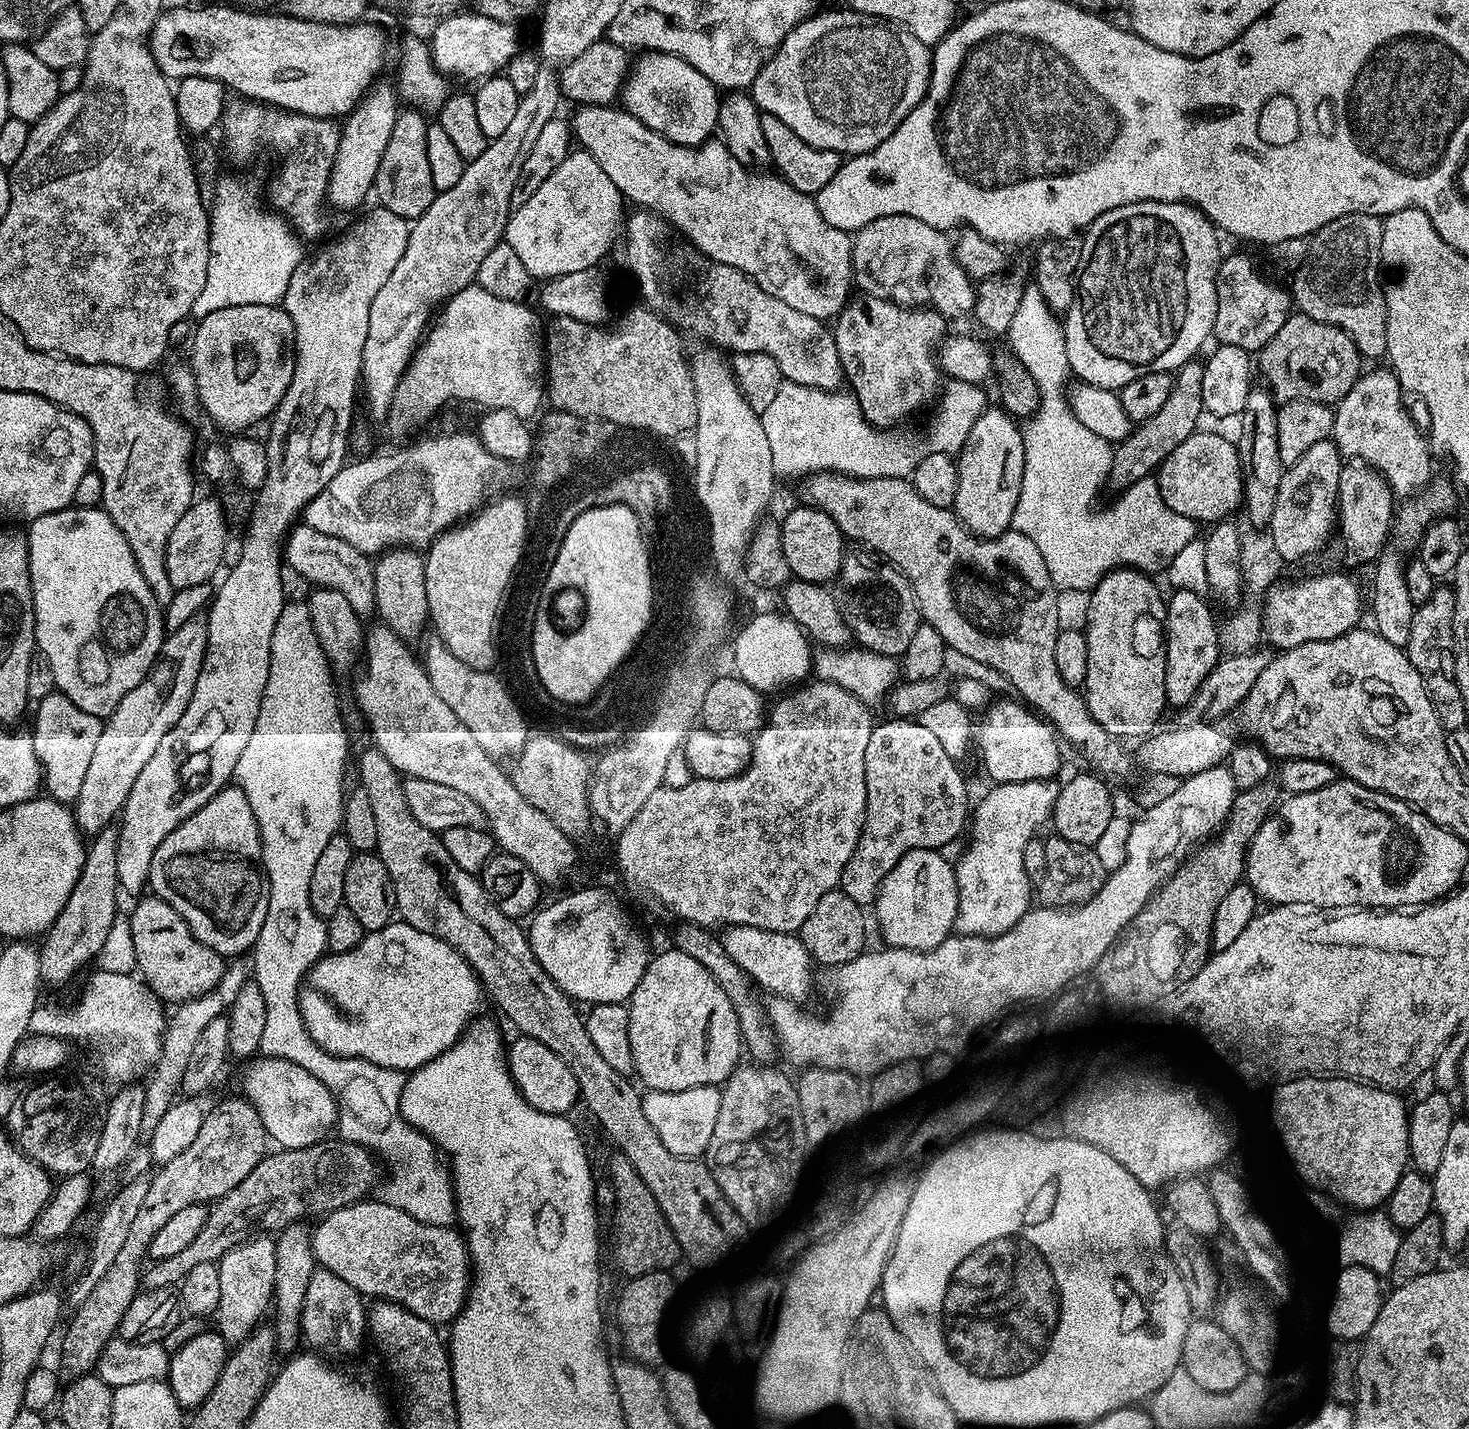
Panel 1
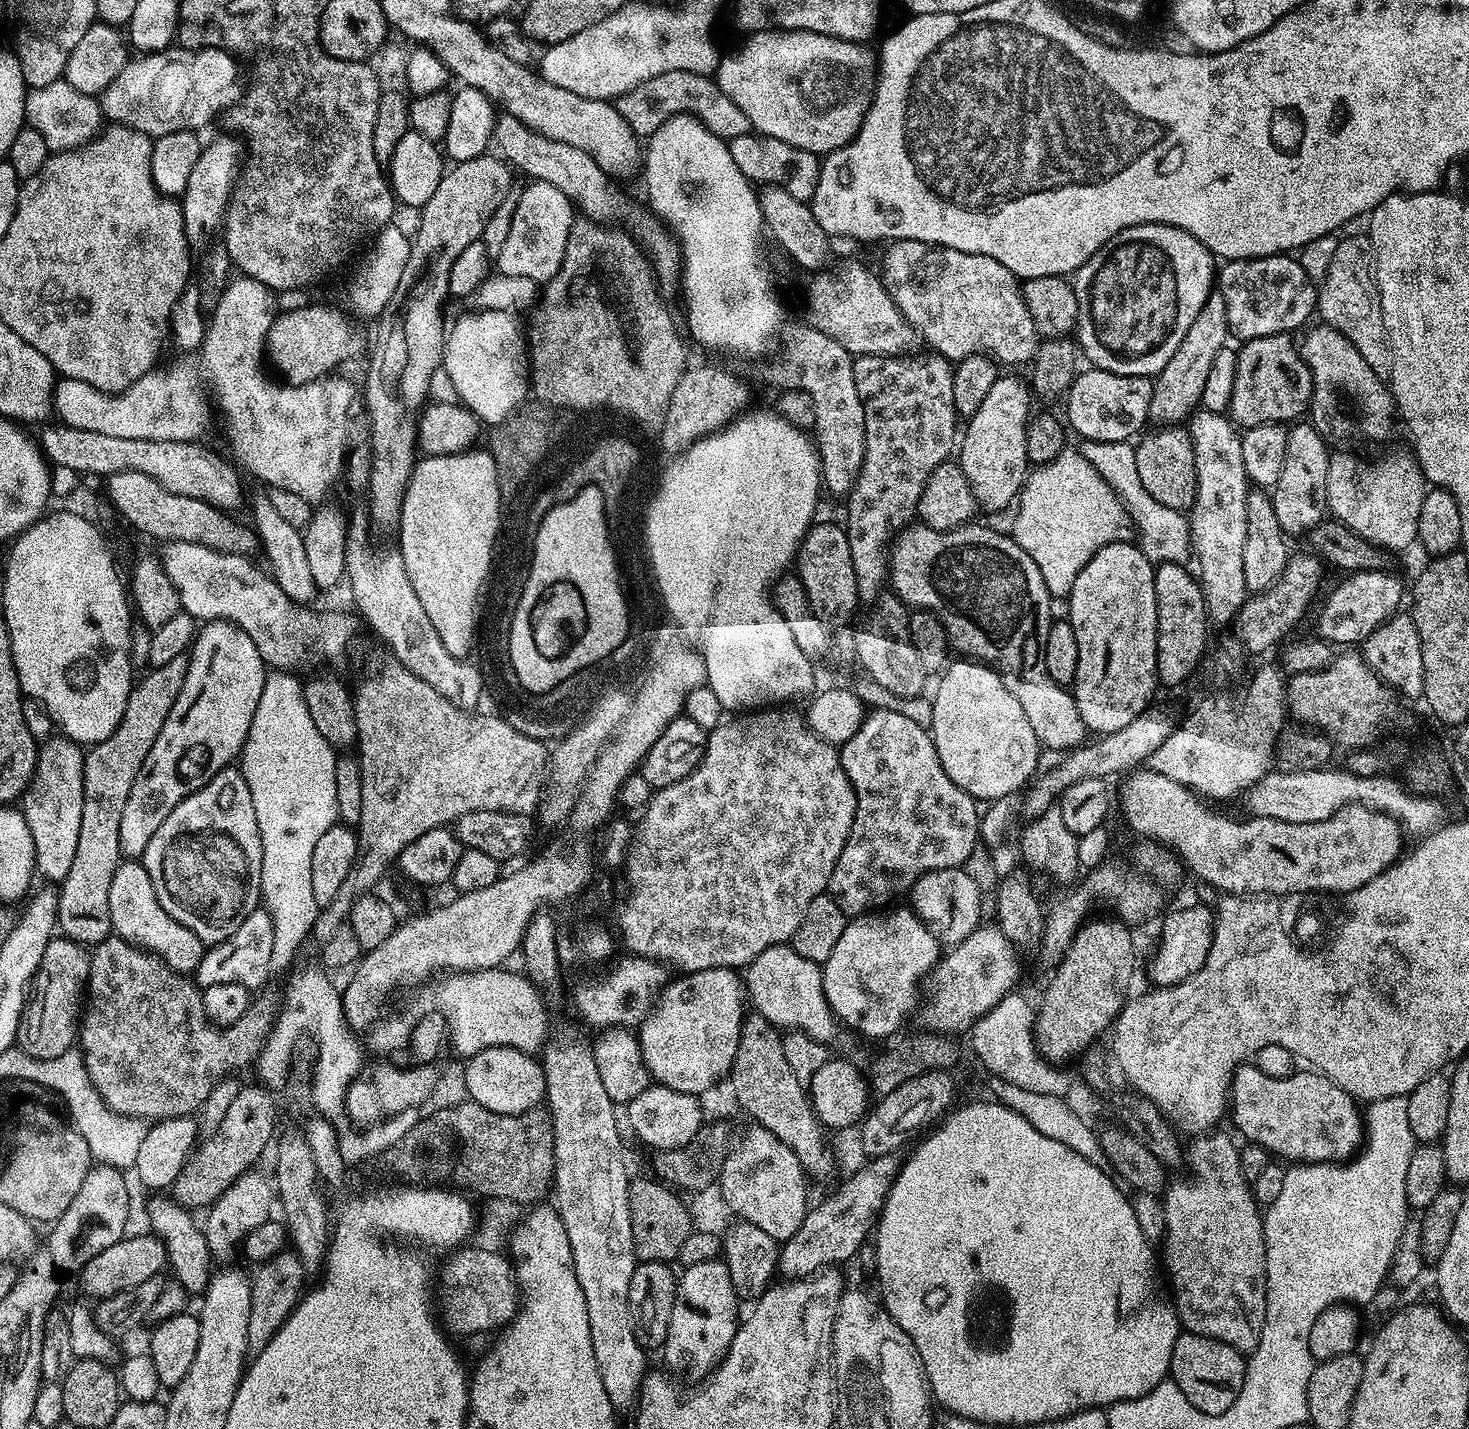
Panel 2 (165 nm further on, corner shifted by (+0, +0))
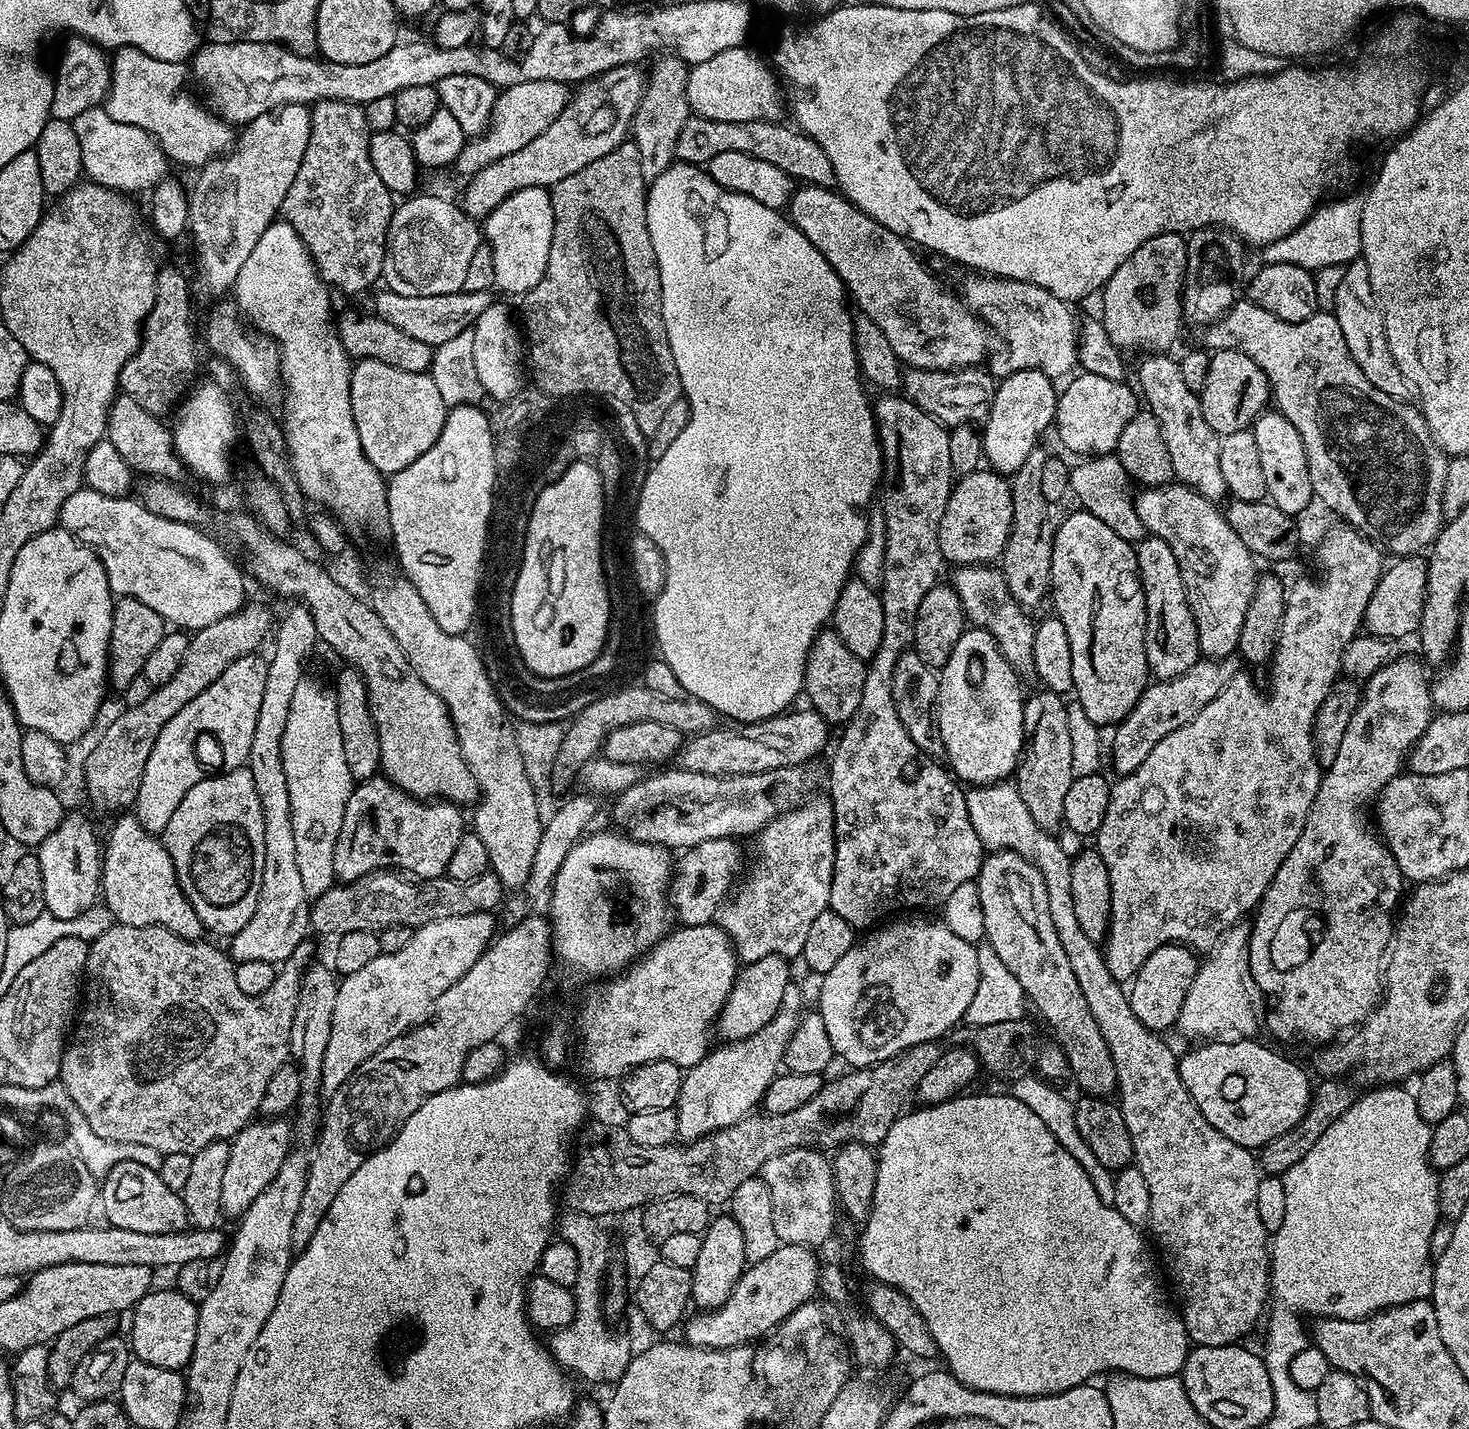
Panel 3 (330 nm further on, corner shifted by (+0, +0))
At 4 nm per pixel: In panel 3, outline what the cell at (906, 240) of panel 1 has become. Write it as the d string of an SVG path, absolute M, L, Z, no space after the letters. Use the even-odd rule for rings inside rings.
M968 274L964 280L964 292L962 299L971 312L975 312L993 333L996 332L1004 339L1004 352L996 357L991 357L992 366L990 372L996 378L1003 378L1014 374L1018 370L1030 370L1038 368L1042 374L1059 378L1067 377L1073 367L1077 367L1077 341L1078 341L1078 320L1072 317L1069 301L1050 294L1042 286L1034 286L1032 282L1021 280L1005 280L1002 276L991 274Z

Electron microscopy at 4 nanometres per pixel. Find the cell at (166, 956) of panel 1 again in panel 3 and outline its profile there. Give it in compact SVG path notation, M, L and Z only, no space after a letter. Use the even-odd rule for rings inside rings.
M120 814L115 817L116 825L108 832L108 840L106 836L106 843L102 848L102 900L103 903L108 905L110 911L112 911L113 921L129 924L134 927L165 927L166 930L173 931L174 934L180 935L184 939L197 940L205 935L206 929L204 923L198 918L198 914L194 910L194 906L190 904L186 898L186 894L180 889L180 883L176 877L176 871L174 870L174 862L170 858L170 854L164 849L163 839L157 838L153 833L147 832L143 826L136 821L135 815L132 814Z

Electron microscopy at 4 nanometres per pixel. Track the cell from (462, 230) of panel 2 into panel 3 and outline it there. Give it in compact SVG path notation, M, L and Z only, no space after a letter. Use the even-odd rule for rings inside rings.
M623 64L587 81L579 89L581 92L569 99L556 121L542 130L534 142L522 146L522 150L516 150L514 154L508 154L506 158L498 158L498 162L490 162L490 166L473 174L467 181L468 189L462 199L463 211L473 218L486 218L518 190L551 189L552 185L562 182L562 178L578 174L582 166L590 166L590 162L610 154L610 150L625 143L644 97L646 72L642 69L635 64Z

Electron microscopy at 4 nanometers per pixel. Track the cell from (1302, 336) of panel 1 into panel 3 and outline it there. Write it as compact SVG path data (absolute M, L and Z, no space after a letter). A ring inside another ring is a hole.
M1222 348L1211 353L1206 386L1202 386L1198 395L1202 418L1206 418L1206 422L1210 422L1210 430L1214 430L1221 437L1249 431L1273 399L1268 375L1261 370L1258 362L1254 362L1254 358L1236 348Z

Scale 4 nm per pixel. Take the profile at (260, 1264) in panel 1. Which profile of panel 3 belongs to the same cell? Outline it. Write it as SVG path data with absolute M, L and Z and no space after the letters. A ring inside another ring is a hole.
M256 1118L244 1125L242 1131L230 1140L227 1167L223 1174L222 1202L223 1215L239 1218L256 1198L282 1170L289 1152L293 1151L292 1128L284 1118Z

